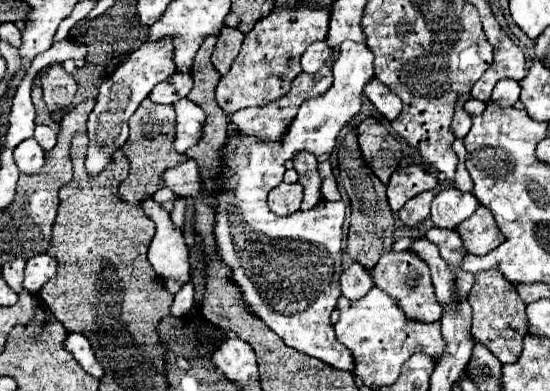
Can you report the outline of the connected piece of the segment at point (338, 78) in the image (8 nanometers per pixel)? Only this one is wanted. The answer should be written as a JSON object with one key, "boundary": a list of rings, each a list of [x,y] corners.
{"boundary":[[[345,41],[345,43],[339,47],[339,55],[337,55],[337,59],[335,59],[335,63],[333,63],[333,85],[331,85],[329,91],[325,91],[323,95],[317,95],[317,97],[311,97],[311,99],[305,99],[305,101],[303,101],[303,105],[299,107],[299,113],[297,113],[295,121],[289,123],[285,135],[283,135],[279,141],[261,141],[261,139],[255,137],[255,135],[243,135],[243,133],[235,133],[235,135],[227,137],[227,143],[225,143],[225,147],[221,149],[221,163],[223,163],[223,165],[221,165],[221,171],[219,171],[219,181],[221,181],[221,189],[219,189],[219,191],[211,191],[211,193],[203,195],[203,177],[201,177],[201,173],[199,173],[199,165],[193,163],[193,159],[189,159],[187,163],[177,165],[175,169],[167,169],[165,175],[163,175],[165,185],[167,185],[173,193],[183,195],[183,197],[193,199],[193,201],[205,201],[205,203],[209,203],[209,205],[215,209],[213,237],[215,237],[215,243],[217,243],[217,259],[219,259],[223,265],[229,267],[231,279],[233,279],[233,283],[239,287],[241,297],[243,297],[245,307],[249,309],[249,313],[253,313],[255,317],[259,317],[259,319],[261,319],[269,329],[273,329],[289,347],[293,347],[293,349],[297,349],[297,351],[301,351],[301,353],[307,353],[307,355],[311,355],[311,357],[315,357],[315,359],[319,359],[319,361],[323,361],[323,363],[329,363],[329,365],[335,367],[335,369],[345,369],[345,371],[353,371],[353,355],[351,355],[351,351],[349,351],[345,345],[341,345],[341,343],[335,339],[333,327],[331,327],[331,323],[329,323],[329,315],[331,315],[331,311],[335,309],[337,297],[341,295],[339,275],[341,275],[341,271],[343,271],[343,269],[341,269],[341,237],[343,237],[343,223],[346,215],[345,203],[343,200],[335,201],[335,203],[331,203],[331,201],[319,201],[313,209],[308,211],[299,210],[287,215],[287,217],[279,217],[279,215],[275,215],[275,213],[269,211],[269,207],[267,207],[267,193],[281,181],[281,175],[283,175],[283,171],[285,171],[285,161],[293,159],[297,153],[309,151],[309,153],[313,153],[315,157],[319,157],[319,155],[323,155],[323,153],[331,153],[331,151],[333,151],[335,139],[337,139],[341,127],[345,127],[345,125],[359,113],[361,93],[363,93],[365,83],[367,83],[371,77],[373,77],[373,53],[369,51],[369,47],[367,47],[365,43]]]}

